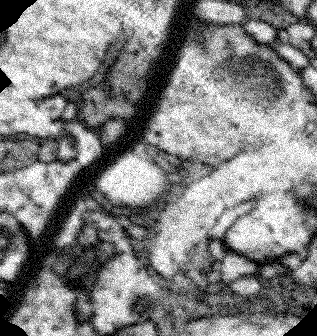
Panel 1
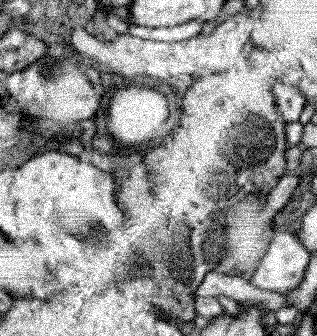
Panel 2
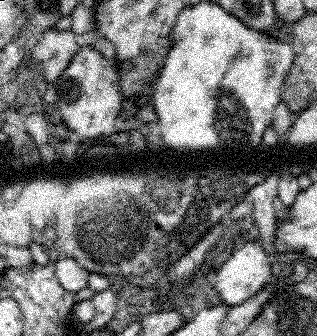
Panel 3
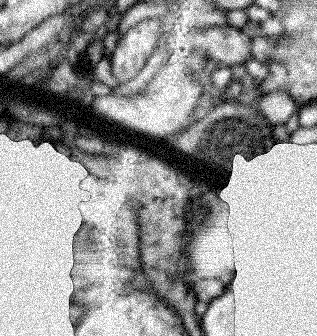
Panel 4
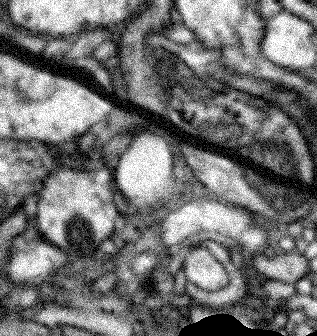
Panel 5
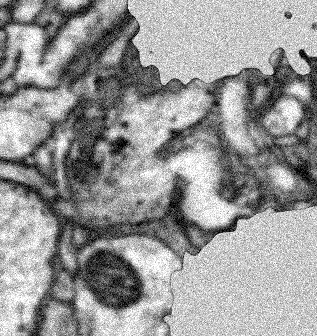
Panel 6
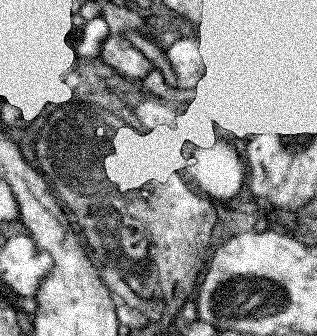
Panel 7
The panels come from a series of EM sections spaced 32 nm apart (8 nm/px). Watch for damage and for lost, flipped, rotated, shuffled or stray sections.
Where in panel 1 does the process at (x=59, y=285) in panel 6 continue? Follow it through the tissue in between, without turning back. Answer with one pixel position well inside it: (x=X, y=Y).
(x=47, y=151)

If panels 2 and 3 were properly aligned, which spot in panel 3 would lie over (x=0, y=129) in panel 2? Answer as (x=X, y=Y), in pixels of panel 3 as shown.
(x=133, y=37)

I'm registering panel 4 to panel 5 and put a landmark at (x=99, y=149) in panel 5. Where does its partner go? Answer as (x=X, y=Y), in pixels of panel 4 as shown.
(x=72, y=143)

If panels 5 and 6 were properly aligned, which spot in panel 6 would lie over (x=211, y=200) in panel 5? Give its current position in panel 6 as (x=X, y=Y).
(x=219, y=109)

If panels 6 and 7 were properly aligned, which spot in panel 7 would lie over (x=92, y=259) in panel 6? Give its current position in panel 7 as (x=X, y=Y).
(x=217, y=308)

